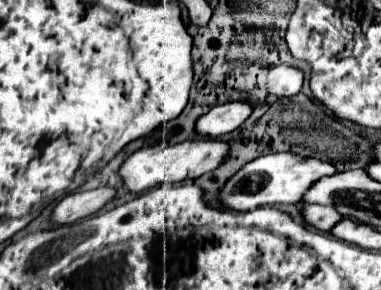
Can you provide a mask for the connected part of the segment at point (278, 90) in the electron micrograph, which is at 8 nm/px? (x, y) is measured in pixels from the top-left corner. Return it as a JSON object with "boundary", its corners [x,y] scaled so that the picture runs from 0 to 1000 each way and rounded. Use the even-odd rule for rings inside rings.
{"boundary":[[[724,224],[703,252],[703,321],[724,334],[766,334],[793,300],[793,245],[756,224]]]}

